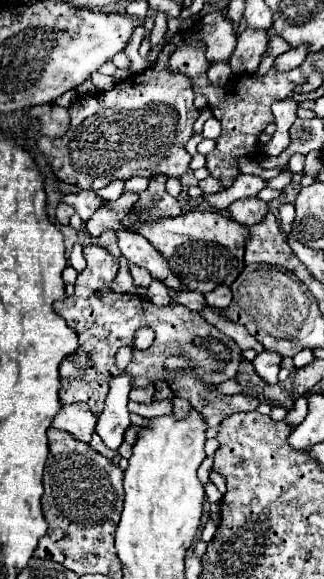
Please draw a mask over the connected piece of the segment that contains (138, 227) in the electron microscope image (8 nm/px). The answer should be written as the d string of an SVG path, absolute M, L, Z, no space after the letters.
M131 208L125 218L123 226L131 232L145 236L157 252L167 260L169 268L181 280L181 286L187 290L197 290L201 294L211 292L221 284L233 284L233 280L241 274L243 264L243 246L245 246L245 228L231 220L221 212L201 212L189 210L179 216L163 216L151 222L141 220L141 212Z

